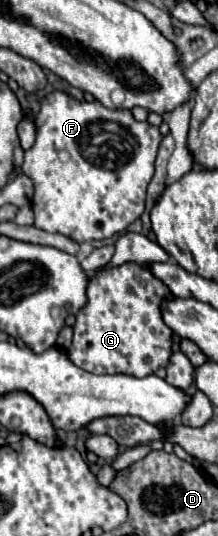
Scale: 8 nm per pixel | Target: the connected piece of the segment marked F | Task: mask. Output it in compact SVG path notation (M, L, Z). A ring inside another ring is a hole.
M52 91L50 95L46 95L42 101L40 101L40 111L34 119L34 125L36 125L36 141L34 145L26 151L26 157L24 157L24 165L22 165L22 173L26 177L32 179L34 183L34 197L32 197L32 211L34 211L34 225L42 231L48 231L48 233L62 233L66 237L72 237L74 241L82 243L82 241L94 241L94 239L108 239L112 237L114 233L122 233L130 223L134 223L142 211L144 211L144 203L146 203L146 187L154 175L154 159L156 159L156 153L158 153L158 145L162 141L162 135L158 131L158 127L150 125L148 121L136 121L132 117L132 111L128 109L108 109L104 107L100 101L76 101L74 97L70 97L68 93L64 91Z

